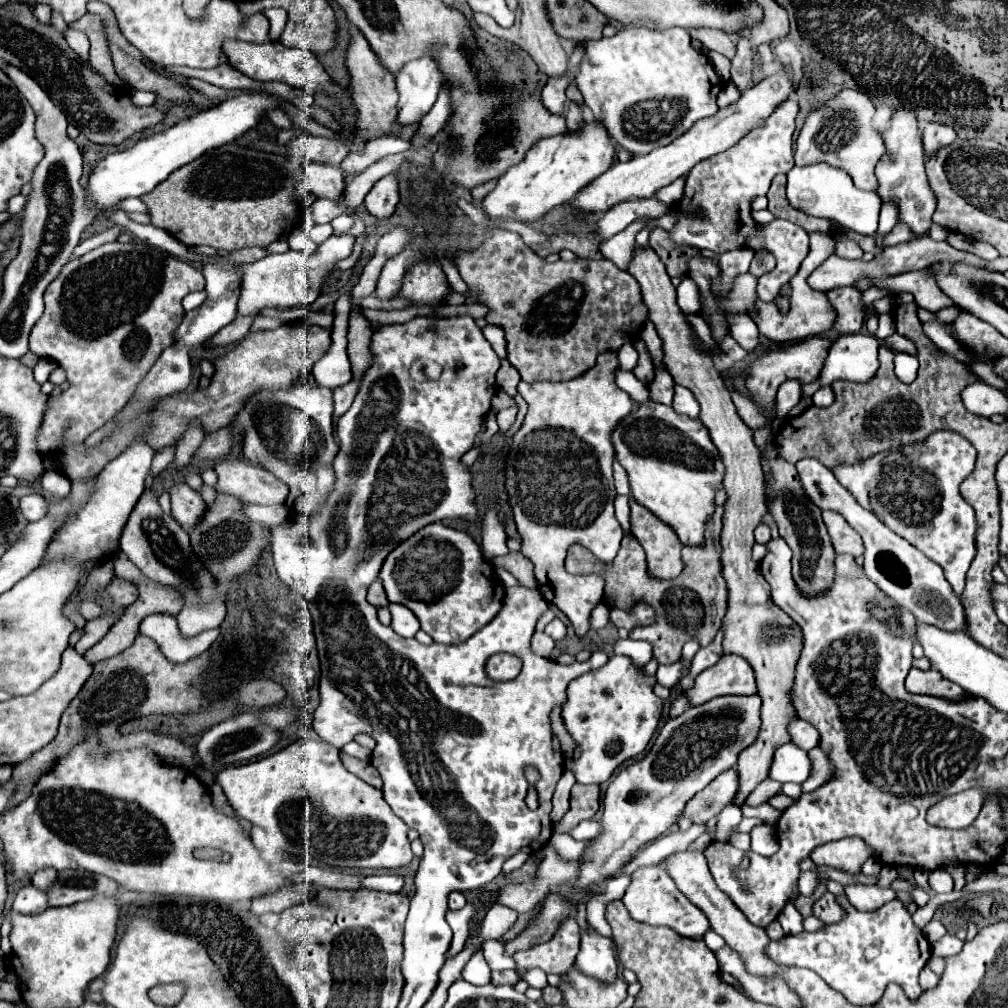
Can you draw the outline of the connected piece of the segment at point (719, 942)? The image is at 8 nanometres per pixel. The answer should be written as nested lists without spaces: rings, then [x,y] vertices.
[[[712,929],[705,934],[704,942],[713,952],[716,952],[726,944],[724,939]]]

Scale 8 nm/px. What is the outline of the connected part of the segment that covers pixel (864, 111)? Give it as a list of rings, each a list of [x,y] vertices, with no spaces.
[[[844,88],[834,98],[816,104],[796,140],[796,164],[816,164],[826,162],[832,166],[840,166],[850,172],[854,184],[862,190],[876,190],[878,180],[874,174],[876,164],[888,154],[884,138],[872,126],[874,104],[862,88]]]

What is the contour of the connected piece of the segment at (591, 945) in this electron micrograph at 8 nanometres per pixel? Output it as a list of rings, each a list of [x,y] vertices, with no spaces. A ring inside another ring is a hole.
[[[590,924],[588,930],[582,932],[582,942],[580,942],[580,952],[576,956],[576,966],[602,982],[612,982],[618,974],[618,962],[616,962],[616,952],[612,946],[612,940],[598,934]]]

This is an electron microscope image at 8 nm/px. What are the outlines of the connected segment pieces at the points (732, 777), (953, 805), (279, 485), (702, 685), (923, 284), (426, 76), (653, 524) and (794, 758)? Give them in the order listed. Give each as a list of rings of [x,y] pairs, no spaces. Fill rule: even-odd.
[[[728,768],[700,796],[694,796],[688,802],[688,808],[684,810],[684,816],[692,818],[692,822],[708,822],[712,816],[718,816],[722,808],[734,800],[738,792],[738,772],[736,768]]]
[[[970,788],[960,794],[952,794],[928,810],[928,822],[944,828],[964,828],[978,816],[982,802],[982,788]]]
[[[222,458],[214,464],[218,474],[218,492],[234,494],[248,504],[277,506],[285,504],[288,486],[272,472],[238,458]]]
[[[722,654],[720,660],[696,676],[692,690],[686,690],[692,706],[726,694],[756,694],[756,676],[746,658]]]
[[[918,270],[918,272],[904,272],[898,276],[890,276],[884,280],[874,282],[876,288],[888,288],[888,292],[892,290],[894,296],[902,294],[902,292],[910,292],[914,294],[914,300],[918,306],[930,310],[930,312],[938,312],[940,308],[948,308],[952,304],[952,300],[938,288],[938,284],[932,284],[932,272],[930,270]]]
[[[424,54],[408,64],[404,64],[396,74],[396,86],[400,94],[398,102],[398,122],[412,124],[418,122],[432,104],[442,86],[442,70],[432,54]]]
[[[630,500],[630,518],[632,518],[632,534],[638,538],[646,552],[648,570],[654,572],[656,578],[672,578],[678,576],[684,568],[680,560],[680,540],[676,540],[676,534],[668,524],[662,520],[656,520],[652,512],[648,512],[644,506],[636,504],[636,500]]]
[[[786,742],[776,750],[774,762],[770,766],[772,780],[780,784],[786,784],[786,782],[802,784],[808,780],[810,772],[812,772],[812,760],[808,752],[796,746],[794,742]]]

